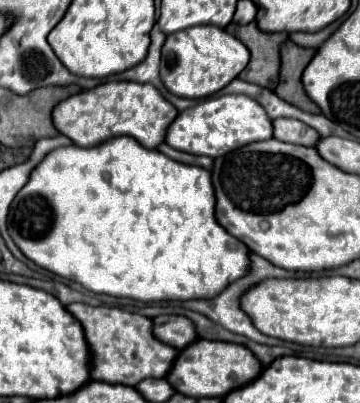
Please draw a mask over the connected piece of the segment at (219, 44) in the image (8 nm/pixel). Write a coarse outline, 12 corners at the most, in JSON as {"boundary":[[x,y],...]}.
{"boundary":[[217,26],[167,36],[161,80],[209,98],[245,70],[249,50]]}

